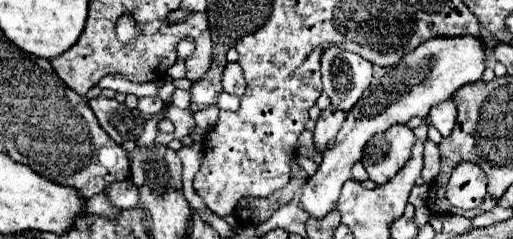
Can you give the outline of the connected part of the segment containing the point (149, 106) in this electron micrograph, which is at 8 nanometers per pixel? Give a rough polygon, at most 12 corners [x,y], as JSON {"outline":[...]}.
{"outline":[[160,97],[138,99],[144,115],[160,113],[164,103]]}

